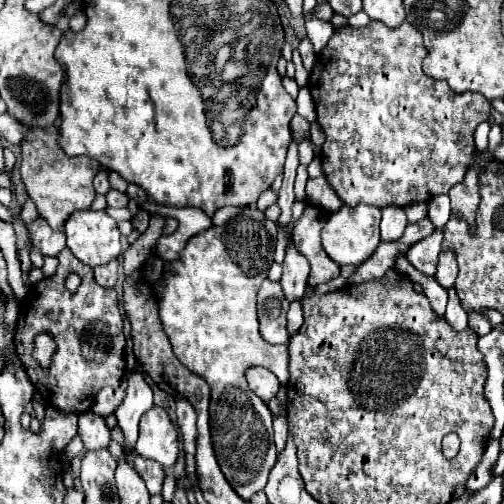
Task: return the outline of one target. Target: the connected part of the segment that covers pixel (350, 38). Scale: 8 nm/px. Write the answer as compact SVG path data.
M370 20L364 28L344 26L336 30L320 58L316 58L308 86L314 96L318 124L326 134L322 170L344 204L408 206L430 196L448 194L454 184L464 180L476 154L474 132L480 122L488 120L492 106L478 92L456 94L446 82L426 76L422 70L426 56L422 36L412 24L404 22L398 28L388 28L378 20Z

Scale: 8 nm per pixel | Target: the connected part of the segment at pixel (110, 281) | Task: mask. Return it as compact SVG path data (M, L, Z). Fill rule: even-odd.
M112 260L104 266L96 266L94 268L94 276L96 276L96 282L104 288L114 288L116 280L118 280L118 260Z

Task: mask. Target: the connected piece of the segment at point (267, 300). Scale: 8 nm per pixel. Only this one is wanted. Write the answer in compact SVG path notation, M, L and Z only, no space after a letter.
M264 280L258 292L258 320L260 320L260 334L270 344L288 344L288 330L286 330L286 312L288 300L284 300L284 292L280 282Z

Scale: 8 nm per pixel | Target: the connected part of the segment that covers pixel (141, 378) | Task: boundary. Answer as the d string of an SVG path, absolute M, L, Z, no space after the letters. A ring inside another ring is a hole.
M136 366L134 370L128 372L128 390L124 402L116 408L116 418L118 426L124 430L126 436L126 446L134 448L136 438L138 438L138 422L144 412L148 412L154 402L152 402L152 386L148 384L144 370Z

